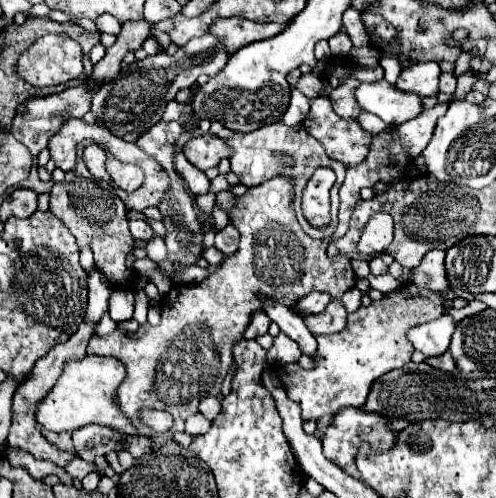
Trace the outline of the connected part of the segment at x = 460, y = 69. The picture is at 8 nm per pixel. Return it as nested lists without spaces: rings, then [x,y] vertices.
[[[470,50],[462,52],[456,61],[454,75],[456,76],[456,78],[458,78],[460,74],[466,73],[472,70],[474,69],[471,65]]]

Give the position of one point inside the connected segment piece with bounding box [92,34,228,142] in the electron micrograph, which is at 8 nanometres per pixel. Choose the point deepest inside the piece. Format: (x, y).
(130, 104)

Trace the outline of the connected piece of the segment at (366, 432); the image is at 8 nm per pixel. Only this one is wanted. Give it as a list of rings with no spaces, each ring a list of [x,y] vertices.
[[[344,408],[342,412],[338,412],[330,420],[330,426],[324,432],[324,438],[322,438],[324,456],[330,462],[334,462],[340,470],[344,470],[348,476],[352,476],[352,478],[362,482],[360,472],[356,470],[356,456],[358,456],[360,444],[364,444],[364,442],[368,442],[374,452],[386,452],[386,450],[390,450],[394,446],[396,432],[390,428],[390,422],[382,414],[374,414],[374,412],[368,414],[362,408]]]

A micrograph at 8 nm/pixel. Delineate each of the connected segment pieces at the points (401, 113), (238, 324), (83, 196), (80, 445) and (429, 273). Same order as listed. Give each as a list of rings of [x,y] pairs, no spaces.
[[[386,80],[374,84],[360,84],[356,88],[358,104],[376,116],[380,116],[386,124],[402,124],[422,114],[422,98],[404,92]]]
[[[280,178],[248,188],[228,214],[240,232],[236,256],[226,258],[202,284],[172,286],[162,298],[162,322],[158,326],[142,324],[134,334],[116,328],[104,338],[92,336],[88,354],[114,356],[126,364],[126,378],[118,388],[118,402],[140,436],[150,438],[150,428],[138,418],[142,408],[170,412],[174,418],[172,432],[184,432],[184,422],[198,412],[198,402],[204,396],[220,396],[222,380],[232,364],[232,342],[242,338],[250,314],[260,310],[258,292],[286,306],[294,306],[308,292],[318,290],[340,298],[354,286],[350,260],[346,256],[330,258],[326,254],[332,238],[310,240],[304,234],[296,220],[292,198],[292,182]]]
[[[78,158],[76,162],[76,168],[72,172],[68,172],[64,176],[62,182],[54,184],[52,186],[52,192],[50,192],[50,210],[66,224],[66,228],[76,236],[76,242],[78,246],[90,246],[92,252],[94,252],[94,260],[98,264],[98,268],[104,272],[104,276],[112,282],[112,284],[124,284],[126,278],[128,278],[128,270],[126,270],[126,256],[128,252],[134,248],[134,238],[128,230],[128,220],[126,220],[126,206],[124,202],[120,200],[120,196],[112,190],[112,186],[104,180],[94,180],[92,174],[86,170],[82,158]]]
[[[84,426],[72,434],[74,452],[80,454],[82,460],[94,462],[96,456],[106,456],[108,452],[124,452],[128,450],[124,444],[124,434],[106,426]]]
[[[430,250],[418,268],[408,276],[408,282],[420,284],[420,288],[432,288],[436,292],[448,290],[448,278],[446,278],[446,268],[444,268],[444,250]]]

